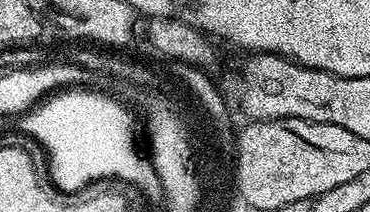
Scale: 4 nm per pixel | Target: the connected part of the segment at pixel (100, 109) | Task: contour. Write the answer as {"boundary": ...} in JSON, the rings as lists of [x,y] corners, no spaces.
{"boundary":[[[62,91],[43,100],[33,110],[34,137],[46,148],[50,156],[50,169],[56,176],[66,173],[65,188],[82,191],[90,187],[98,174],[122,174],[134,177],[146,192],[158,194],[158,182],[154,177],[154,162],[149,156],[141,157],[134,146],[136,130],[127,118],[124,105],[86,97],[79,91]]]}

